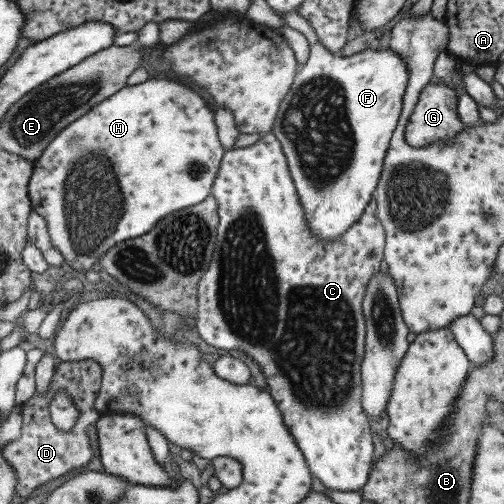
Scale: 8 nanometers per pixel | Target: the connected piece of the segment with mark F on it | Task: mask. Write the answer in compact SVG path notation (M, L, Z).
M273 10L279 17L283 20L283 25L287 25L290 28L295 28L301 34L305 34L305 38L309 40L309 60L302 66L299 67L299 72L296 74L295 82L293 83L292 90L284 100L280 114L276 120L276 126L273 132L276 133L277 138L281 141L284 147L285 154L288 156L289 168L292 173L293 181L296 182L297 192L299 192L299 197L303 203L303 208L305 210L305 218L309 223L309 232L313 233L313 236L317 236L321 242L333 242L333 240L339 240L341 236L345 235L361 218L364 214L365 208L369 203L372 202L373 190L375 190L379 176L382 170L382 162L390 141L392 137L392 132L397 126L397 121L400 115L400 110L402 107L402 96L407 84L408 79L408 68L406 67L406 62L398 57L397 53L394 53L388 47L387 49L375 50L365 49L360 52L356 52L348 57L342 57L337 54L333 55L328 51L323 45L320 45L319 41L316 40L316 36L312 31L311 26L304 17L300 16L298 11L293 10L293 12L279 12Z

